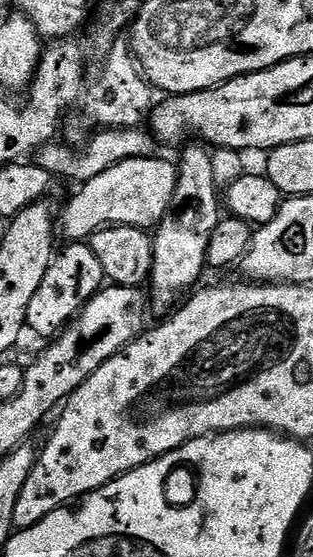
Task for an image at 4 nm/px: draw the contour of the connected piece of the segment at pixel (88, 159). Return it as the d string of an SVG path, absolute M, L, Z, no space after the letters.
M108 127L95 130L95 135L89 136L85 145L75 149L62 141L46 143L36 149L32 161L40 165L40 169L48 169L48 173L55 179L71 179L74 185L81 185L92 181L92 177L100 177L104 169L112 169L112 165L120 165L120 161L129 159L144 159L155 154L155 140L149 130L142 127Z

